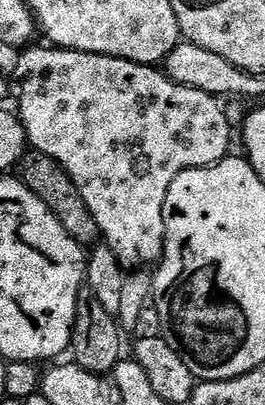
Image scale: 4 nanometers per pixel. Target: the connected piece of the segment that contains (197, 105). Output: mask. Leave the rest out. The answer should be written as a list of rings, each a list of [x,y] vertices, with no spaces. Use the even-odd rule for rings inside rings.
[[[25,47],[19,53],[21,56],[16,60],[16,76],[20,79],[18,115],[28,135],[29,145],[37,152],[49,155],[54,162],[64,168],[66,174],[70,176],[78,188],[79,193],[82,194],[86,206],[89,207],[103,243],[117,256],[125,269],[144,270],[150,266],[147,264],[155,265],[164,254],[164,207],[166,206],[166,194],[170,190],[170,182],[174,182],[174,178],[178,178],[178,174],[182,174],[186,170],[208,168],[229,155],[230,149],[228,147],[232,144],[232,124],[228,121],[223,106],[220,105],[223,103],[210,93],[191,89],[190,86],[180,85],[178,82],[172,81],[164,70],[150,64],[139,64],[138,62],[130,62],[126,58],[103,56],[93,52],[73,52],[70,48],[34,47]]]

